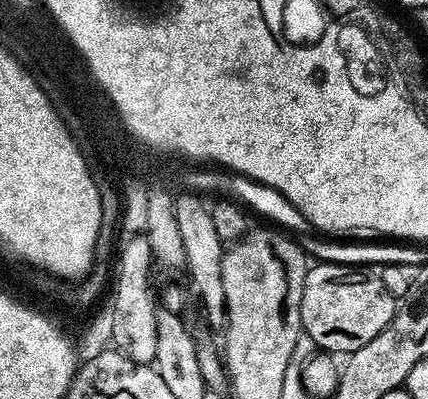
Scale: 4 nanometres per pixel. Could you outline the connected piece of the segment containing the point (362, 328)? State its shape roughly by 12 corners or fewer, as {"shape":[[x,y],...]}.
{"shape":[[305,272],[301,325],[325,353],[367,345],[397,311],[380,274]]}

